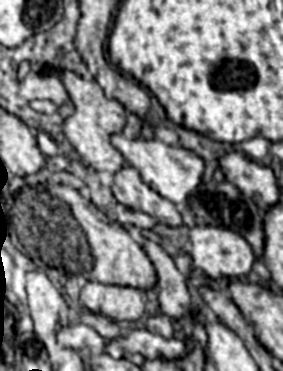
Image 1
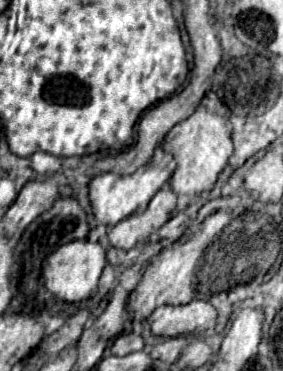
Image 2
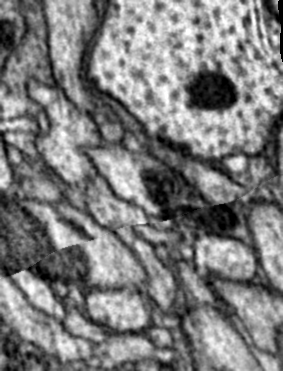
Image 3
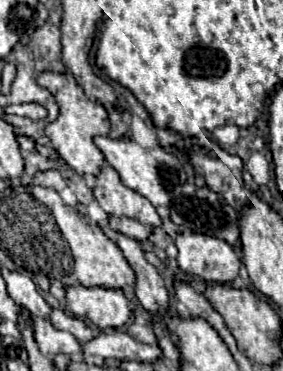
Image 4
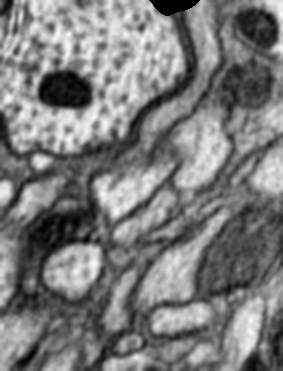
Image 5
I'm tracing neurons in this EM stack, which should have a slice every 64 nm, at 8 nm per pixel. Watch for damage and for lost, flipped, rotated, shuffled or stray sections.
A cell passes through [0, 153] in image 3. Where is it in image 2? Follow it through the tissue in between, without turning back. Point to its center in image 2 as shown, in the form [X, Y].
[264, 182]

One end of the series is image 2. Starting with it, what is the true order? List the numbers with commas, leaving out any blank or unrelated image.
2, 5, 1, 4, 3

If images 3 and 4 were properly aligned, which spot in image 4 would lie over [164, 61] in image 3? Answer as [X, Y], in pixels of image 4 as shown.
[159, 30]

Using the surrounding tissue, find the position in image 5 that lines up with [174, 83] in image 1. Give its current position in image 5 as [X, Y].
[122, 98]

